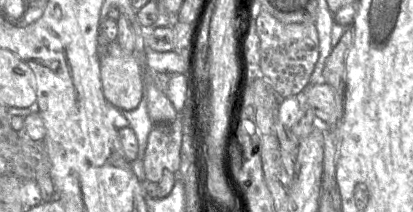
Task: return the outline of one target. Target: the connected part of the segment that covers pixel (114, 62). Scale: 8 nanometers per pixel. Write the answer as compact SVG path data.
M116 41L109 43L108 50L100 58L100 79L106 101L126 111L135 110L139 106L143 92L141 66L133 54L126 53Z

